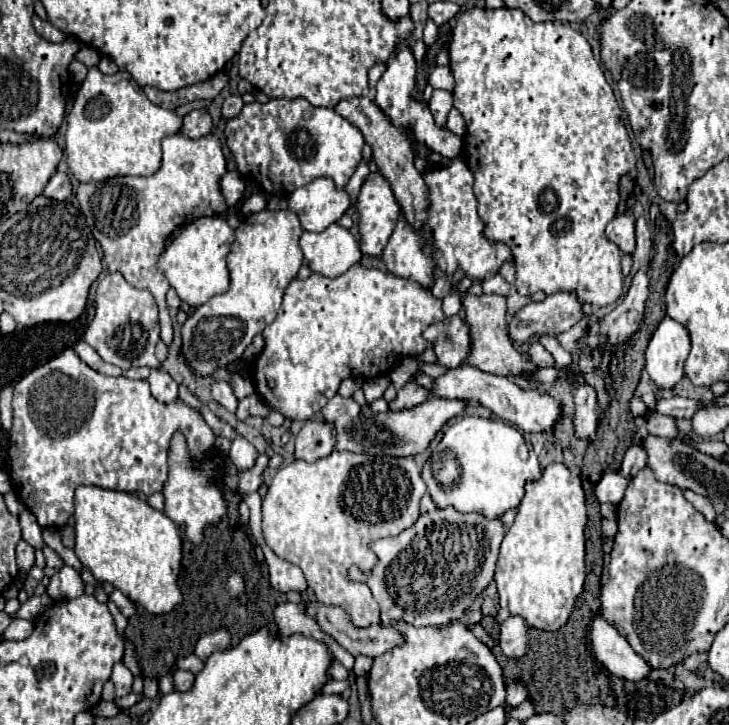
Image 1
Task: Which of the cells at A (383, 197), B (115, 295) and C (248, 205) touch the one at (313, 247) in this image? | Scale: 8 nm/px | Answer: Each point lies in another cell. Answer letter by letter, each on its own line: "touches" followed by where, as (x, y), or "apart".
A: touches (360, 247)
B: apart
C: apart

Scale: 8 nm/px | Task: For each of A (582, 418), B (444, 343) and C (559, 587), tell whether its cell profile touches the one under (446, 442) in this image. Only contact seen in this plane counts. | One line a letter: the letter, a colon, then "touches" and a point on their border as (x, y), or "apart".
A: apart
B: apart
C: touches (527, 483)

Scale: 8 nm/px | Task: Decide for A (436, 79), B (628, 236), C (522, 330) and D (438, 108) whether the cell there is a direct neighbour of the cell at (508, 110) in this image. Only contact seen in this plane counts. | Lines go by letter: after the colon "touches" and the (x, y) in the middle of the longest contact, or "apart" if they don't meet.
A: touches (453, 77)
B: touches (610, 240)
C: touches (567, 290)
D: touches (452, 99)

